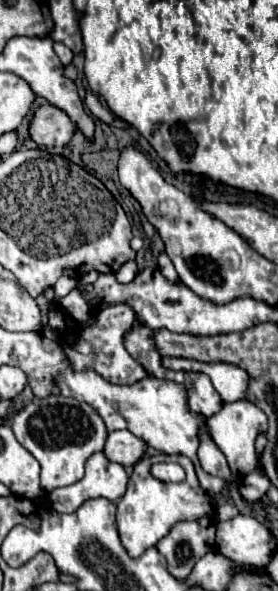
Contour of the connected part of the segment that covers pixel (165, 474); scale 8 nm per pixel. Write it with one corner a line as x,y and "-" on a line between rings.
154,464
152,474
158,474
158,478
164,482
182,482
184,480
184,470
180,464

